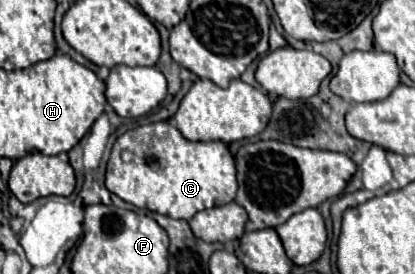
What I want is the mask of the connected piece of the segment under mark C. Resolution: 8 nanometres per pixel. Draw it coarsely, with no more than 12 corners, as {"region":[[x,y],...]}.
{"region":[[170,121],[120,135],[106,187],[172,219],[234,201],[222,141]]}

